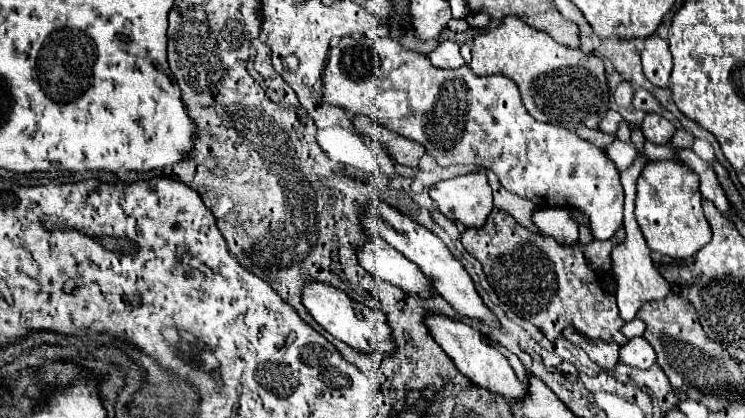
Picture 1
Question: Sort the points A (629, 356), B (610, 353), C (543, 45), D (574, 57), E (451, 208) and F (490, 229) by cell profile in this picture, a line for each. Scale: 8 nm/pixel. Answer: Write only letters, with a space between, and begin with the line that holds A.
A
B
C D
E
F

